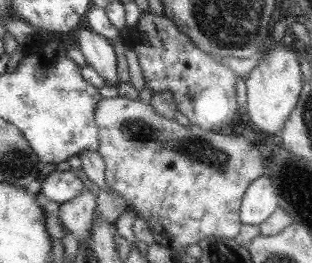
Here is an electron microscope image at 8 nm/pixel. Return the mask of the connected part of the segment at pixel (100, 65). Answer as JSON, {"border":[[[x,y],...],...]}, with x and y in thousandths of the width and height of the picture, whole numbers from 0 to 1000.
{"border":[[[256,110],[253,163],[279,243],[298,251],[340,308],[340,327],[378,335],[385,304],[375,289],[375,205],[369,175],[330,148],[298,110]]]}

